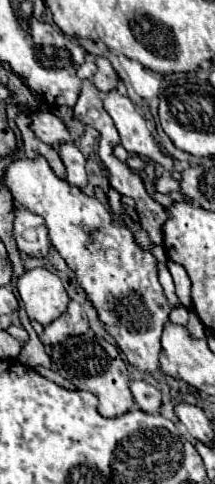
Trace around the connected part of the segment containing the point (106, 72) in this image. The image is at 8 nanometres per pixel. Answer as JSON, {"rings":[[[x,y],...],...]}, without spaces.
{"rings":[[[97,58],[97,68],[99,68],[97,74],[91,78],[91,82],[97,86],[97,90],[101,90],[103,94],[115,90],[119,76],[117,76],[117,72],[113,70],[111,62],[109,62],[107,58]]]}

